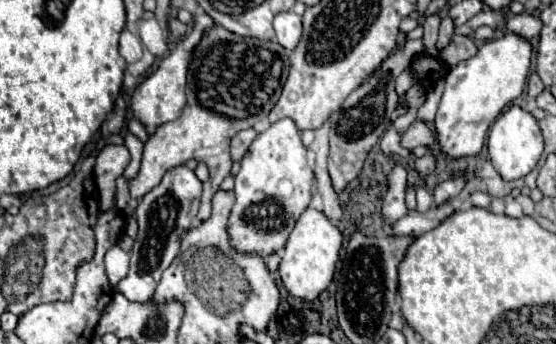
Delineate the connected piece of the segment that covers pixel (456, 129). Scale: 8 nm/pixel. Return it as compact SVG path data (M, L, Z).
M505 34L501 38L491 38L487 40L473 58L459 62L453 70L447 72L445 76L445 92L441 96L441 104L435 116L435 132L441 144L441 150L453 158L463 158L463 156L475 156L481 152L483 142L485 142L485 134L491 126L491 122L505 110L505 106L509 106L525 88L525 80L531 68L531 52L533 46L521 38L519 34Z

